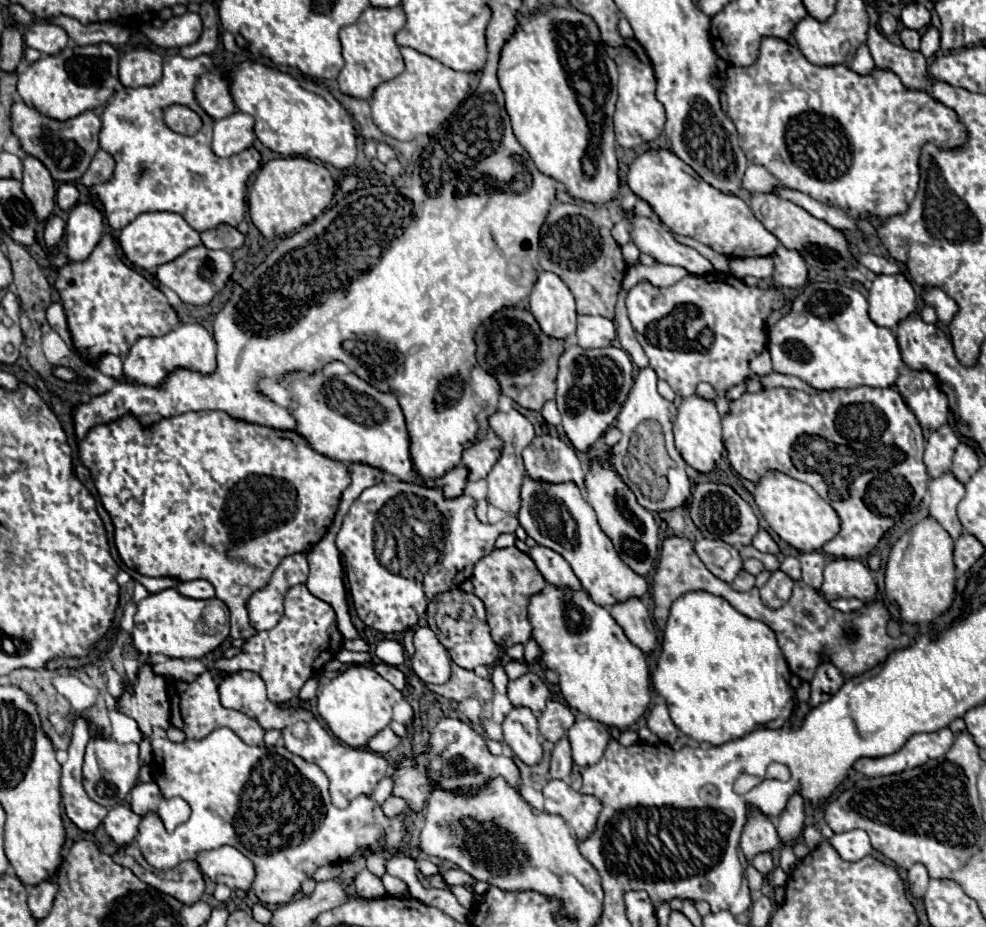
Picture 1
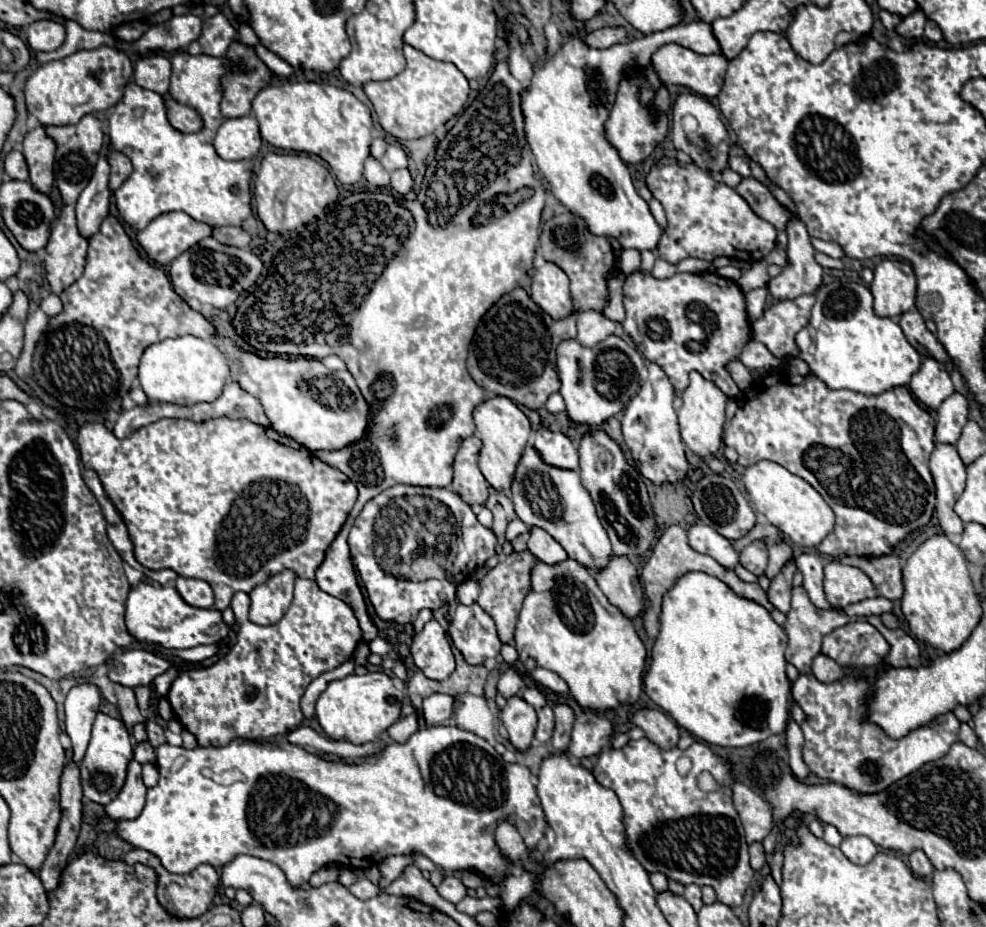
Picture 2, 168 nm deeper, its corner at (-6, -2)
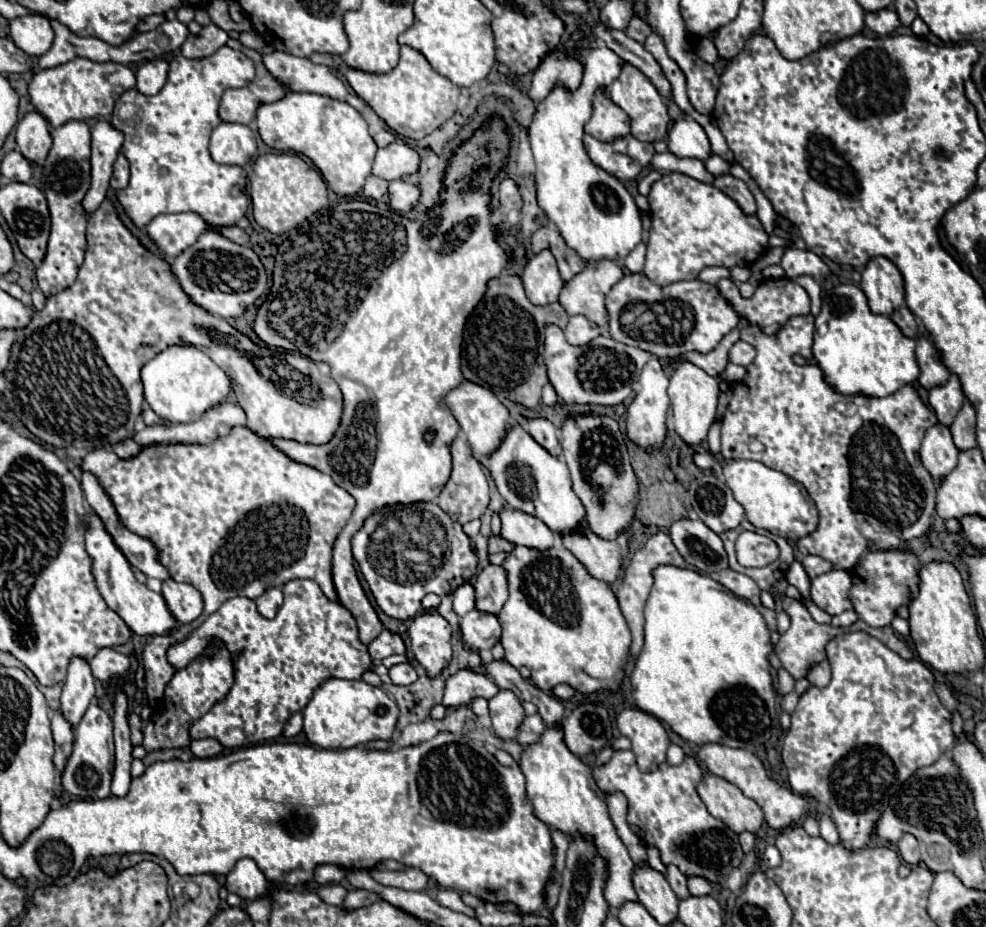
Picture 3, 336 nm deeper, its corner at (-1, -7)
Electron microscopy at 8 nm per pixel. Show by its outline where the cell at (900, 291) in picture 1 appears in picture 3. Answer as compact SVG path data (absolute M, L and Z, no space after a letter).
M875 257L867 263L861 279L861 289L869 299L869 309L875 315L891 315L905 305L903 275L887 257Z

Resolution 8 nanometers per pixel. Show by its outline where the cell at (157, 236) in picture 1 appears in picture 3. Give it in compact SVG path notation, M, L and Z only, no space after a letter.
M173 213L157 215L147 225L147 235L167 257L177 257L187 247L191 247L205 229L209 229L209 225L199 215Z

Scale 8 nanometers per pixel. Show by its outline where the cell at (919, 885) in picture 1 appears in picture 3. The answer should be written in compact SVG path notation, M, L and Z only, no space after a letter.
M905 835L899 843L899 855L903 857L903 861L911 867L919 865L921 863L921 857L919 857L919 843L913 835Z

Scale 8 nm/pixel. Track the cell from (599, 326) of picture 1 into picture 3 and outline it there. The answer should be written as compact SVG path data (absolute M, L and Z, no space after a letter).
M573 315L565 327L565 337L571 345L587 345L591 339L599 337L601 331L583 315Z

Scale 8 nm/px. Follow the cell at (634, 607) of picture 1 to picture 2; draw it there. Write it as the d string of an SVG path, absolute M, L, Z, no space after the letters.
M610 556L608 566L594 572L604 596L618 606L628 618L640 616L644 608L644 592L634 564L626 556Z

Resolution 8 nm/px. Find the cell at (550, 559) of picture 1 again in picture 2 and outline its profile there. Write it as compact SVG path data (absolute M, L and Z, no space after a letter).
M530 528L530 538L528 538L528 550L542 562L546 564L556 564L568 558L566 550L546 532L540 528Z

